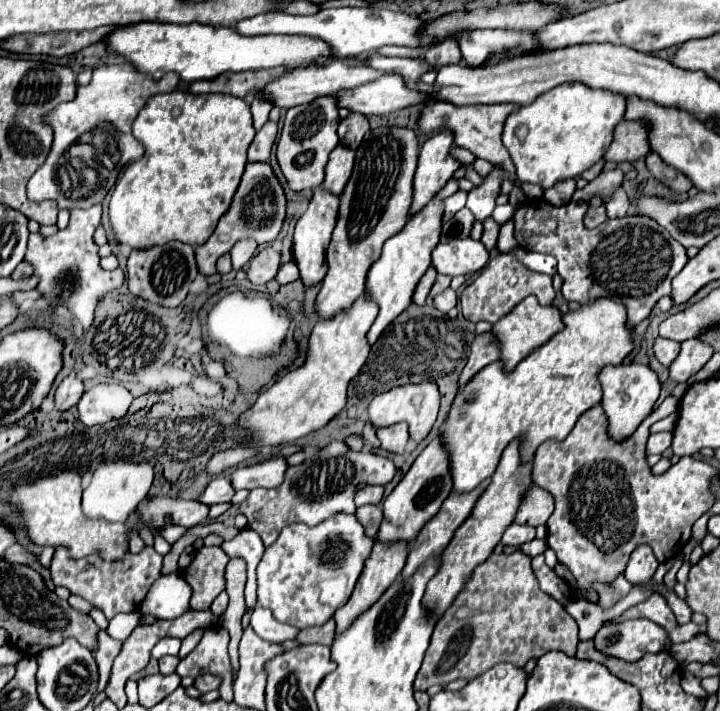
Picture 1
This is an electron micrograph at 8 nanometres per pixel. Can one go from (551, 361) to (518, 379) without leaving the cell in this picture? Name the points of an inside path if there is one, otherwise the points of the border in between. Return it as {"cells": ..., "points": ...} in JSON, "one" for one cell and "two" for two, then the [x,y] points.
{"cells":"one","points":[[532,364]]}

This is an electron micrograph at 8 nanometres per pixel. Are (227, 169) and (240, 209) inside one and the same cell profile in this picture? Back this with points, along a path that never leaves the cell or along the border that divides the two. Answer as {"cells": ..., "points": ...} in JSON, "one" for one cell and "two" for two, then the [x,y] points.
{"cells":"two","points":[[200,246],[206,243],[210,235],[216,230],[218,221],[227,214],[229,206],[232,204],[233,196],[236,194],[242,180],[247,162]]}

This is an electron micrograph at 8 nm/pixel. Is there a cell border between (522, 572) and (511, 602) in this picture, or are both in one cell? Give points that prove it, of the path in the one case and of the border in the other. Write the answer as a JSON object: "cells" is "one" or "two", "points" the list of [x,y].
{"cells":"one","points":[[513,588]]}

